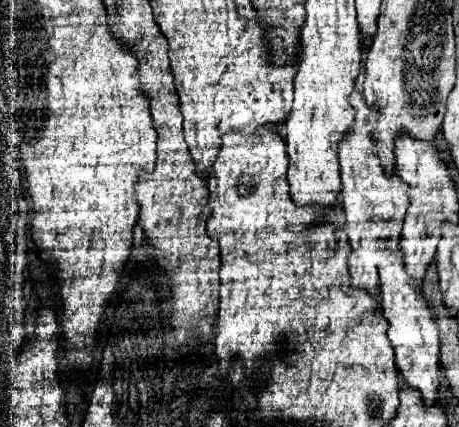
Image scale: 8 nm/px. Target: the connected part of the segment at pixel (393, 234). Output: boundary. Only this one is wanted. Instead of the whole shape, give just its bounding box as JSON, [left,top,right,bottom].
[340,90,408,292]

